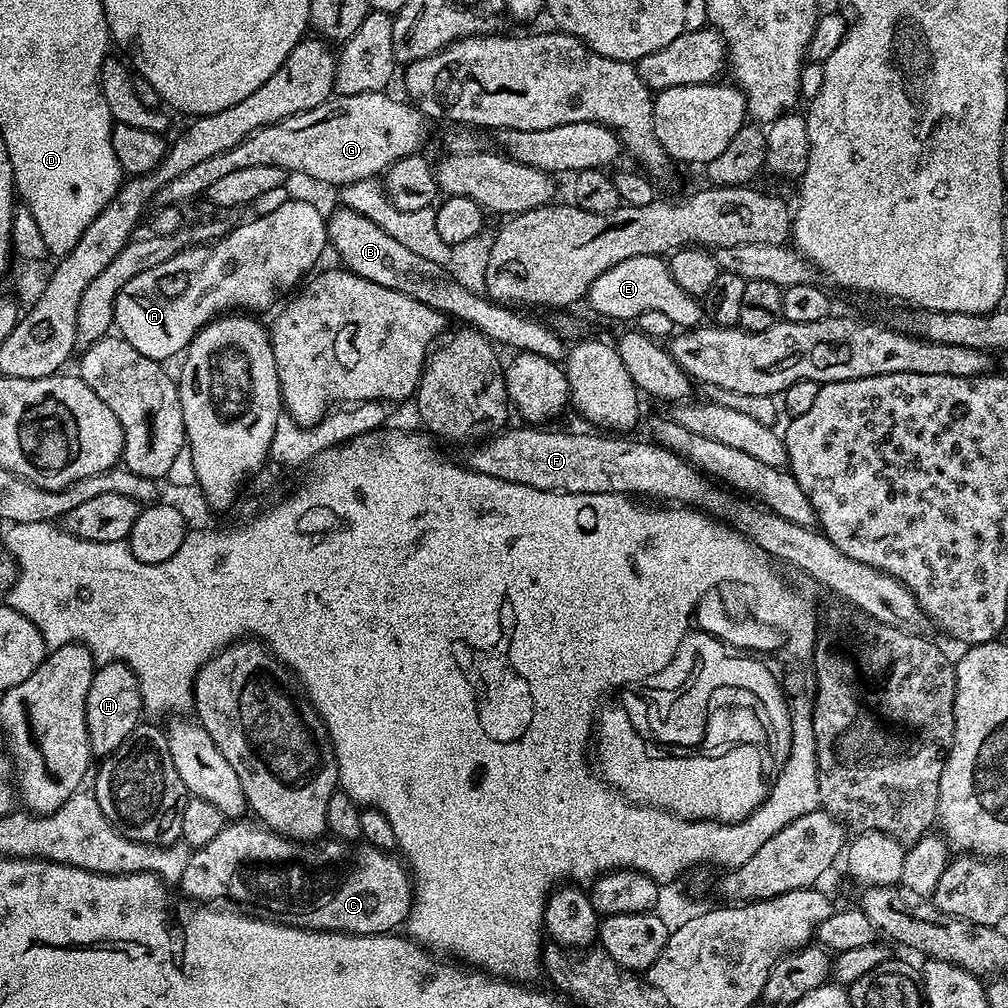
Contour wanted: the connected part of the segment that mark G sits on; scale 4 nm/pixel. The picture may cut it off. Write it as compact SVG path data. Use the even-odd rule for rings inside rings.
M387 91L333 95L332 99L322 102L322 106L314 106L314 110L282 118L282 122L274 122L250 134L250 138L238 142L234 150L222 150L222 154L205 158L198 166L186 170L186 174L178 174L178 178L166 182L155 194L155 207L184 206L195 196L203 197L225 174L246 166L278 166L286 174L310 174L310 178L321 185L347 186L379 177L394 161L417 155L423 149L420 147L428 136L429 127L419 107L388 95Z

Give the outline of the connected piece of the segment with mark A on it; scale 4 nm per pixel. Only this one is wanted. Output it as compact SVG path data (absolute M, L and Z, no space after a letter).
M284 198L273 212L256 216L249 224L236 224L228 235L211 243L187 248L169 261L131 278L117 294L115 331L130 342L138 354L168 362L171 356L179 357L210 321L237 310L268 308L283 292L291 293L317 267L315 264L319 262L324 248L326 250L326 216L310 200Z

